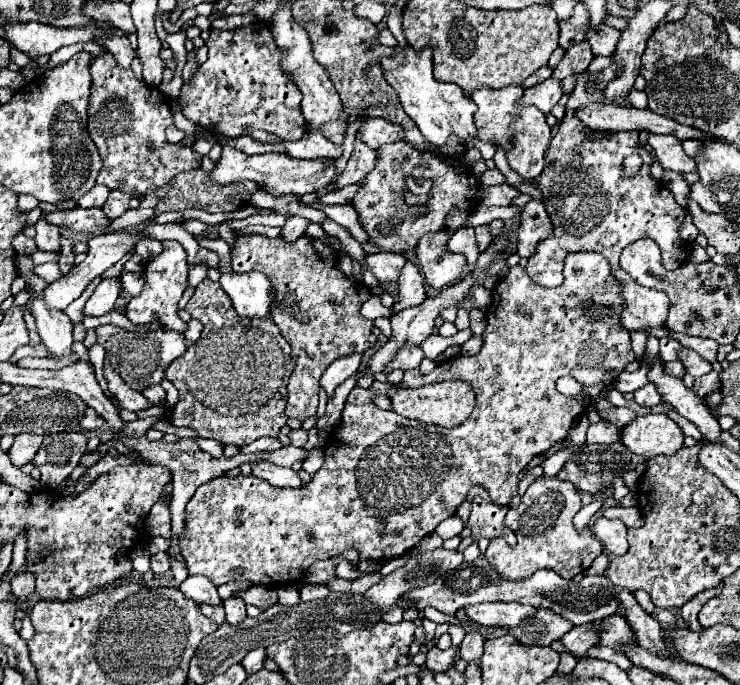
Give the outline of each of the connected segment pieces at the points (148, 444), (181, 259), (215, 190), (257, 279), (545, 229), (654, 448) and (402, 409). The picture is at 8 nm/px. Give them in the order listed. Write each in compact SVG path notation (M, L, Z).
M142 437L142 439L124 439L124 445L128 449L132 449L132 451L138 451L142 459L146 459L150 463L164 465L164 467L170 469L172 481L174 481L174 493L172 493L172 501L170 501L170 511L172 511L172 537L176 537L176 539L180 539L180 535L184 533L186 505L192 499L196 487L200 487L202 483L210 481L212 477L224 475L228 469L234 469L234 467L240 467L242 463L252 463L254 459L260 459L258 453L252 453L252 455L238 453L232 459L224 459L224 457L212 459L208 453L200 451L198 445L192 439L178 439L176 443L166 443L166 441L148 441L146 437Z
M164 241L162 253L148 261L144 267L144 277L146 285L138 297L134 297L128 307L126 307L126 317L132 323L148 323L158 319L164 327L168 329L180 329L184 331L188 325L178 315L178 301L186 289L186 279L188 279L188 255L184 247L178 241Z
M194 169L194 171L186 171L186 173L176 175L174 187L168 191L168 195L164 195L158 201L156 211L158 213L162 213L162 211L182 211L182 209L194 207L194 209L204 209L208 213L230 213L230 211L248 207L250 197L252 197L254 191L258 191L256 181L238 181L238 183L222 187L222 185L214 183L204 169Z
M259 271L222 275L220 285L226 295L232 299L232 305L240 317L270 317L272 293L270 280Z
M528 201L522 211L522 223L518 229L518 255L528 259L536 251L536 243L552 235L552 221L540 201Z
M644 415L644 417L636 417L632 423L628 423L628 427L622 429L622 443L632 453L650 459L654 455L676 453L684 445L684 433L668 415Z
M442 381L415 390L400 389L400 393L394 393L390 401L392 401L392 409L402 417L440 425L440 427L458 427L470 417L474 409L474 391L466 381Z

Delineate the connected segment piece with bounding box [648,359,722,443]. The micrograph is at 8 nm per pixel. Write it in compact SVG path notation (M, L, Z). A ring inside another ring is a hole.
M660 359L650 367L648 379L652 383L656 383L664 401L668 401L682 417L686 417L688 421L692 421L698 427L698 431L704 435L704 439L708 439L710 443L720 443L722 427L720 427L718 419L712 417L712 413L706 409L704 401L700 397L696 397L696 393L692 389L684 387L682 379L662 373Z

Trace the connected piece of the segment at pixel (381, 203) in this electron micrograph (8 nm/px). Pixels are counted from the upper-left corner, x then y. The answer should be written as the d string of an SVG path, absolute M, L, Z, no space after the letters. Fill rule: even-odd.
M406 141L390 143L388 147L380 147L378 159L374 169L360 181L358 191L352 199L352 205L356 213L360 215L360 223L370 235L370 243L374 243L380 249L404 253L408 249L414 249L416 243L424 233L436 233L442 231L446 225L446 217L452 209L470 211L478 203L478 189L470 187L468 173L456 173L454 165L450 161L444 161L432 151L418 151ZM408 177L420 177L430 179L432 189L428 191L430 199L424 205L408 205L404 201L404 193L408 191L406 179ZM420 207L426 207L428 211L424 215L418 215Z

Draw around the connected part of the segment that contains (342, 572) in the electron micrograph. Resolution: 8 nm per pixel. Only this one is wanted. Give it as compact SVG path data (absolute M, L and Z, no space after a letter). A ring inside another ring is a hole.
M342 560L336 568L336 576L341 579L352 580L360 577L362 573L354 570L352 564L347 560Z

